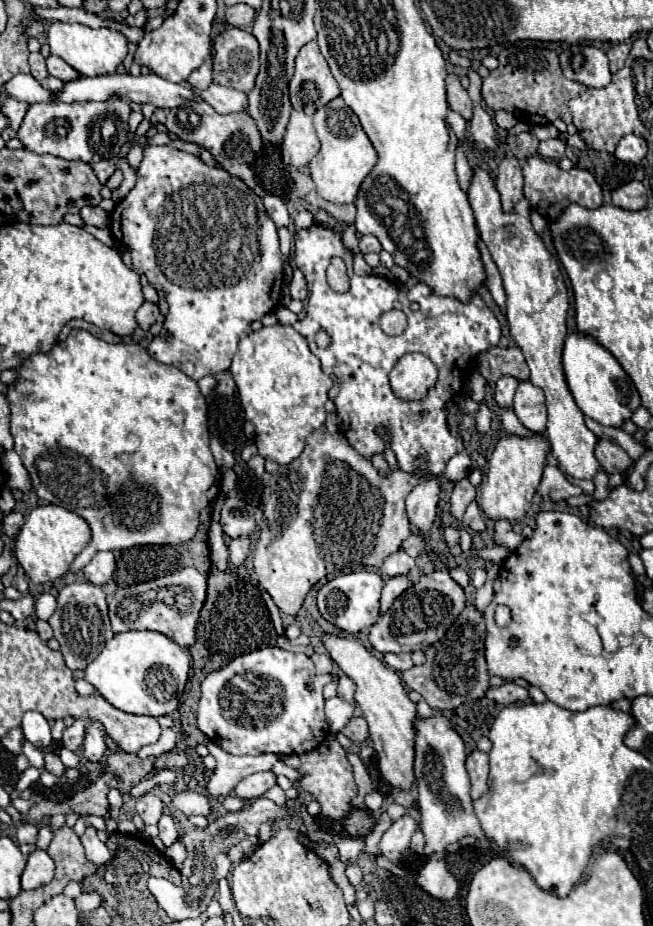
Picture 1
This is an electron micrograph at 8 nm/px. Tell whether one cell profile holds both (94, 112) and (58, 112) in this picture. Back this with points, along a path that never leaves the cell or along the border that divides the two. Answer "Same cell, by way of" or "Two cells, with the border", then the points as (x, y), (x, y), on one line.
Same cell, by way of (81, 112)

